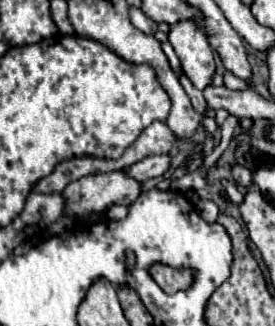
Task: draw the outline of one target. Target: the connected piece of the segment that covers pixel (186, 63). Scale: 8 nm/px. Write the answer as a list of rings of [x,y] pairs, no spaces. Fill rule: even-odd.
[[[180,21],[172,25],[168,41],[174,47],[182,69],[192,85],[200,91],[204,91],[206,85],[212,85],[216,63],[206,33],[192,21]]]

